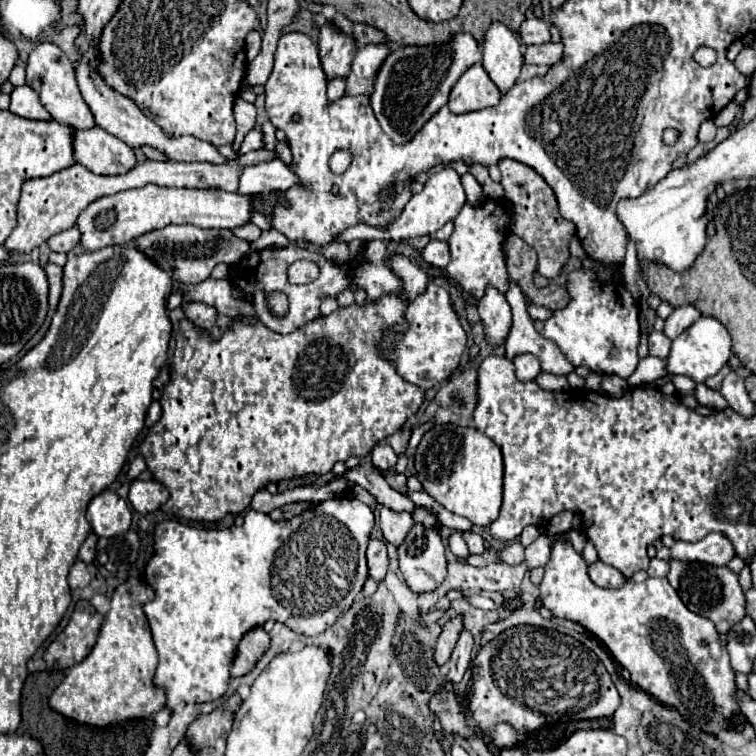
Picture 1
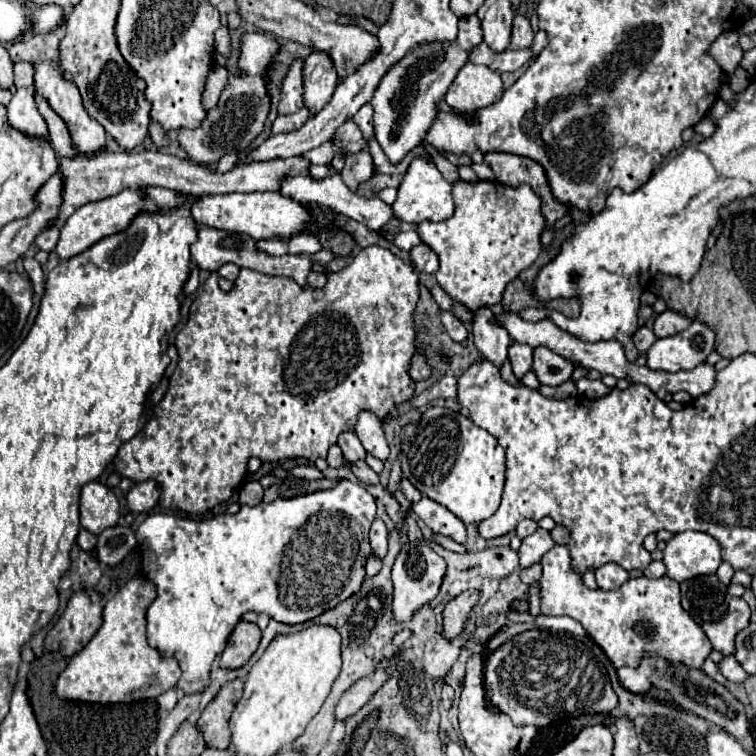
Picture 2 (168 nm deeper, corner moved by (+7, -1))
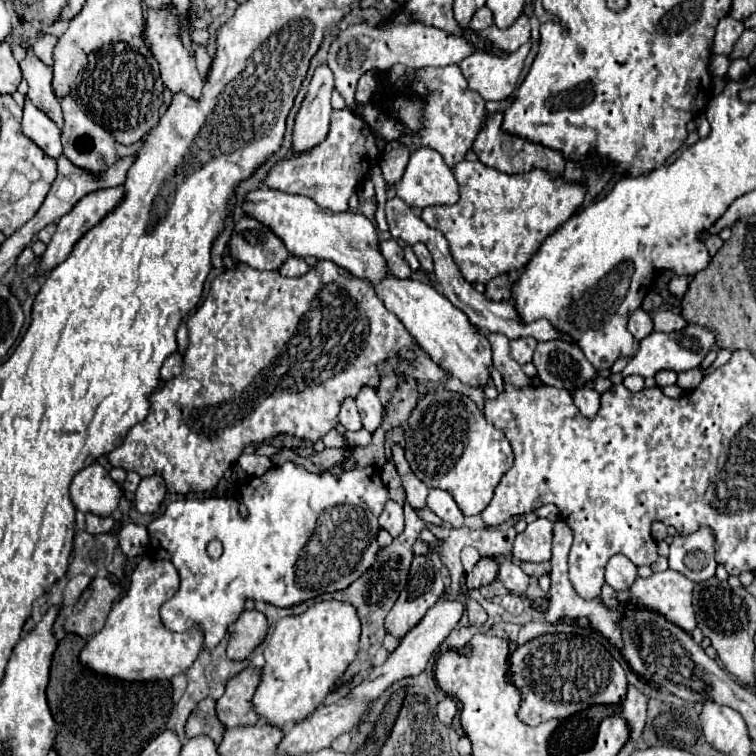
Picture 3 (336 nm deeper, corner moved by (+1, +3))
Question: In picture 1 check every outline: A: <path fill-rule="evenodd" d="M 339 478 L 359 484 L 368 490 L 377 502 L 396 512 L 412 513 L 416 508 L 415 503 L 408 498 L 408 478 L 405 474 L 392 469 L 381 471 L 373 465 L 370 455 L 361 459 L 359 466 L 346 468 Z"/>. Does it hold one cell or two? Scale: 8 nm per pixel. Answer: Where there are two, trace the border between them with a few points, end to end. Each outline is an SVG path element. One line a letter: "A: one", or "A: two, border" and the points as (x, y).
A: two, border (383, 471), (384, 479), (392, 487), (407, 495)

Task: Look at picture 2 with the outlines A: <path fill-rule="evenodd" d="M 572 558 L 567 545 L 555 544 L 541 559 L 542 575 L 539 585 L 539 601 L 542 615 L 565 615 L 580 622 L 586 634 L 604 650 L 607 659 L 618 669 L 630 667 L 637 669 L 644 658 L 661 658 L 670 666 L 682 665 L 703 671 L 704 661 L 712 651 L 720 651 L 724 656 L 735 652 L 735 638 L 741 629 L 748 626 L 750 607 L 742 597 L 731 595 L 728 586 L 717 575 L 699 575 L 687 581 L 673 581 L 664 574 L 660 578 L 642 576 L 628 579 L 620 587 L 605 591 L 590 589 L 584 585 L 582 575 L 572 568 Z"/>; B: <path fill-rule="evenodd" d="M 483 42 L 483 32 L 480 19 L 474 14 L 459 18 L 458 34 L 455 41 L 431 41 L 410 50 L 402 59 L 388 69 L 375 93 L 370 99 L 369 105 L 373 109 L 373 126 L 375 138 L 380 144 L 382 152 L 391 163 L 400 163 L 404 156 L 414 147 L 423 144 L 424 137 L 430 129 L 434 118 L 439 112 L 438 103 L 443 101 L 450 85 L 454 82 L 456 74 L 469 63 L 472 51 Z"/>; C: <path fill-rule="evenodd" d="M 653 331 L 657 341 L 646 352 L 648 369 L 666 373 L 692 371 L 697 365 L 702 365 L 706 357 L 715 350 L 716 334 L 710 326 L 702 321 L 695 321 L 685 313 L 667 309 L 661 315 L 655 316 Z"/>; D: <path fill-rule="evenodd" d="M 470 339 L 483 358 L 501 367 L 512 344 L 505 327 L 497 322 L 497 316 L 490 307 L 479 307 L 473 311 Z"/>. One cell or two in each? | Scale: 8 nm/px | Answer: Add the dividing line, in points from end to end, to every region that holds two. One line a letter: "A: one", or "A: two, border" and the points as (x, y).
A: two, border (679, 582), (682, 608), (703, 630), (715, 649)
B: one
C: two, border (693, 320), (680, 332), (657, 338)
D: one

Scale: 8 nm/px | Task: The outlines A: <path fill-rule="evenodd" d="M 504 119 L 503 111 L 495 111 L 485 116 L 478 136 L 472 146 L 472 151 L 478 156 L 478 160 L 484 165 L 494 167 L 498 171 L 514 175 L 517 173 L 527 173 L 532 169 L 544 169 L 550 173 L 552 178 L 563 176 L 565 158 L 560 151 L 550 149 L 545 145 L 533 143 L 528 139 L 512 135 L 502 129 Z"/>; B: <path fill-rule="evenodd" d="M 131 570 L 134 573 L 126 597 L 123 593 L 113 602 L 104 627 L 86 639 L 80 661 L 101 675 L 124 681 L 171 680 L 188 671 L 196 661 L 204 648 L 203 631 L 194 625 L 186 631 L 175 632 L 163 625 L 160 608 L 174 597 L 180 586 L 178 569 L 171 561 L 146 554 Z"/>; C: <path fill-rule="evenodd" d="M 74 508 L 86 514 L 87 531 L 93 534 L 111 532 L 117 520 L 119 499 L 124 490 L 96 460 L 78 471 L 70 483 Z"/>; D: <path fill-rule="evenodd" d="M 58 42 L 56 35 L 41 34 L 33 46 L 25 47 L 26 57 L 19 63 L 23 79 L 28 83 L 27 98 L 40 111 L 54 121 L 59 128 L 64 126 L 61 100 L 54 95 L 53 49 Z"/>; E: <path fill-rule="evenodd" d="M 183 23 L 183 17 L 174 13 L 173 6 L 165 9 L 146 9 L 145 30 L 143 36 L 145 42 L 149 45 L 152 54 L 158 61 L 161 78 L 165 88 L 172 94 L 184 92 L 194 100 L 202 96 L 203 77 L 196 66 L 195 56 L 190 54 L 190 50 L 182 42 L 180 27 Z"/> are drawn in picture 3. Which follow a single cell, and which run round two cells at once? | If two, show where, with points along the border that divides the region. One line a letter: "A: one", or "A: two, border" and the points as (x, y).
A: one
B: one
C: two, border (86, 514), (88, 512), (93, 512), (100, 516), (113, 514)
D: two, border (33, 46), (33, 54), (50, 66)
E: one

